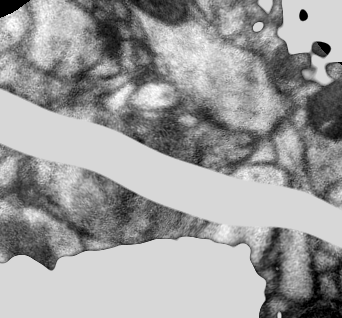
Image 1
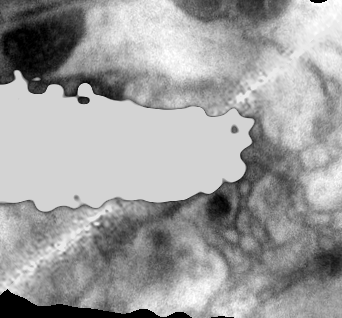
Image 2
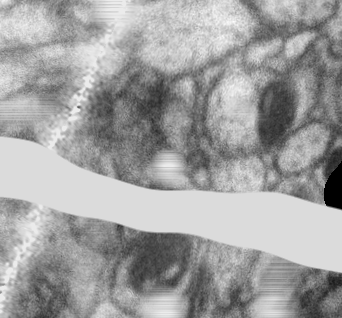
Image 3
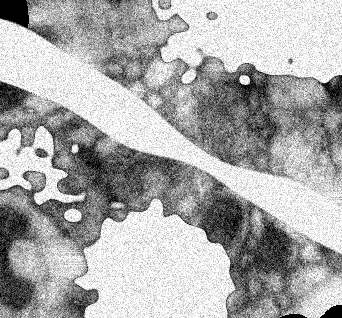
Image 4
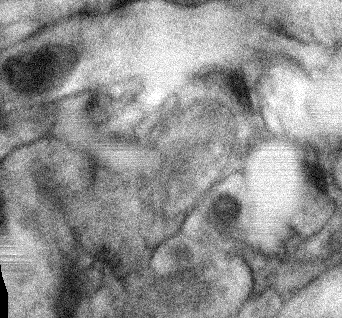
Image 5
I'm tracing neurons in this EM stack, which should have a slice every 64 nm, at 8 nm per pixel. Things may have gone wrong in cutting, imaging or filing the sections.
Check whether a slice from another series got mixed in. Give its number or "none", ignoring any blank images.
none

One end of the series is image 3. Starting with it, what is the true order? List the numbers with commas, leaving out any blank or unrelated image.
3, 4, 5, 2, 1

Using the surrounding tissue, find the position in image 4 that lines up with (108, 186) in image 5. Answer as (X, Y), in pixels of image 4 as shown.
(99, 203)

